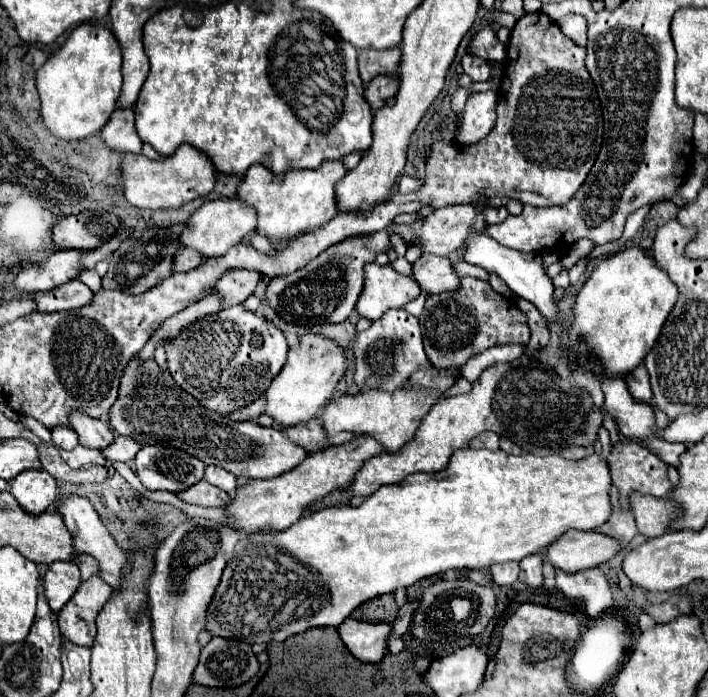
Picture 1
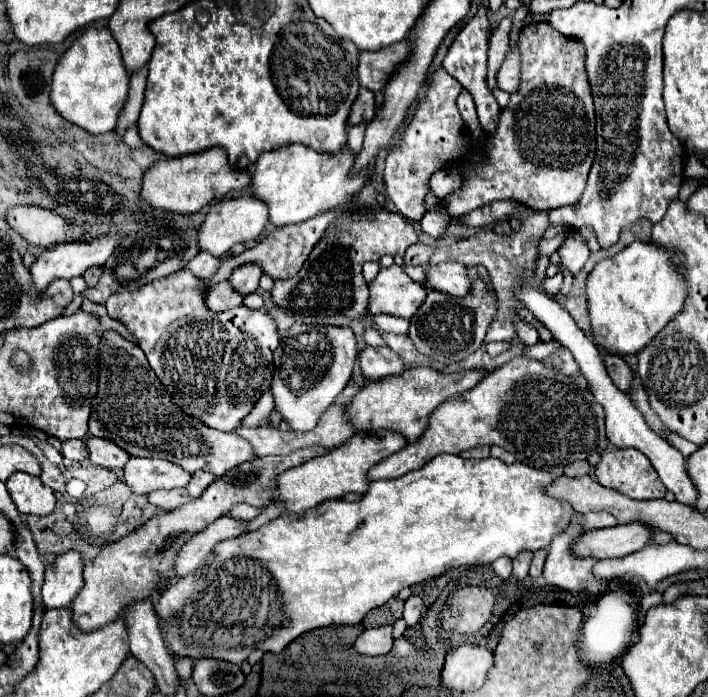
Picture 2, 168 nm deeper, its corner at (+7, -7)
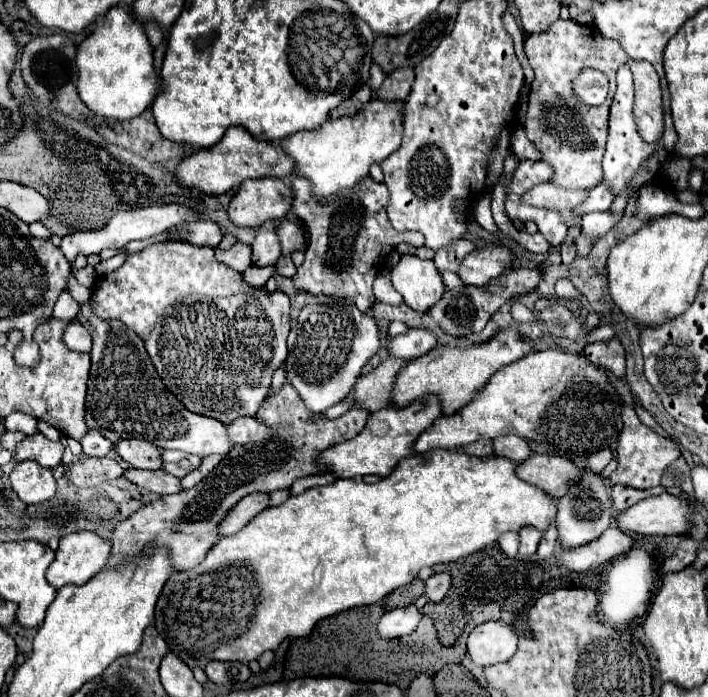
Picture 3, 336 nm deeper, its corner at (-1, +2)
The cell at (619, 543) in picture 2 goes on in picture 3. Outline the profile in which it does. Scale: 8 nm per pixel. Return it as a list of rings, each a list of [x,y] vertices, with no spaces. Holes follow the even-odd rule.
[[[662,493],[660,497],[648,497],[636,503],[632,509],[626,509],[618,515],[616,527],[630,535],[640,537],[666,537],[666,535],[684,535],[692,523],[690,503],[686,499],[674,497],[670,493]]]

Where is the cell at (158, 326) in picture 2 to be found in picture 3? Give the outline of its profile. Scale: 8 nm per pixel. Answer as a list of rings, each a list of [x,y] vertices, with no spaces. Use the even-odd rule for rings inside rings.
[[[156,243],[156,245],[150,245],[150,247],[130,255],[126,259],[126,263],[122,267],[118,267],[116,271],[98,279],[92,287],[92,301],[94,301],[96,313],[102,319],[120,319],[124,325],[128,325],[132,331],[136,331],[144,339],[146,351],[152,357],[152,363],[156,365],[156,371],[164,379],[166,387],[184,403],[186,409],[190,409],[198,415],[214,417],[218,421],[226,423],[226,425],[230,425],[234,419],[238,419],[242,415],[256,415],[256,411],[260,409],[260,403],[270,393],[270,381],[272,381],[274,371],[284,363],[286,353],[288,353],[286,351],[286,337],[288,337],[288,331],[290,331],[290,299],[288,299],[288,295],[284,295],[282,291],[266,293],[264,289],[248,287],[242,281],[238,271],[232,271],[232,269],[220,265],[214,259],[214,251],[210,247],[192,247],[190,243]]]

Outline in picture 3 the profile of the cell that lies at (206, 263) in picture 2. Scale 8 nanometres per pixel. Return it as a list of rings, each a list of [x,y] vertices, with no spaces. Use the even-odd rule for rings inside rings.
[[[236,243],[232,249],[216,247],[218,263],[224,263],[226,267],[232,267],[234,271],[240,271],[240,273],[250,267],[250,255],[252,255],[252,249],[250,245],[244,245],[244,243]]]

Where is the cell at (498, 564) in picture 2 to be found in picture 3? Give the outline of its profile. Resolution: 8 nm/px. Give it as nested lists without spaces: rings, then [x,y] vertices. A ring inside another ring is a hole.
[[[504,533],[502,537],[500,537],[500,549],[510,557],[510,559],[514,559],[516,555],[518,555],[518,535],[516,533]]]

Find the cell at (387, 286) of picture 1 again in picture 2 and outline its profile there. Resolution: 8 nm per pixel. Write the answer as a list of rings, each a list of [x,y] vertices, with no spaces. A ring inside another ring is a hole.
[[[392,264],[390,268],[380,268],[376,280],[370,284],[370,316],[392,314],[412,318],[424,300],[426,300],[426,288],[414,282],[398,264]]]

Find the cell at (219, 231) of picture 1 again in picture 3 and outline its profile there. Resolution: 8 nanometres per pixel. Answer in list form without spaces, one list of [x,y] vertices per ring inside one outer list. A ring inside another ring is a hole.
[[[280,179],[244,181],[228,205],[228,219],[236,227],[256,229],[266,221],[282,219],[292,205],[292,187]]]

